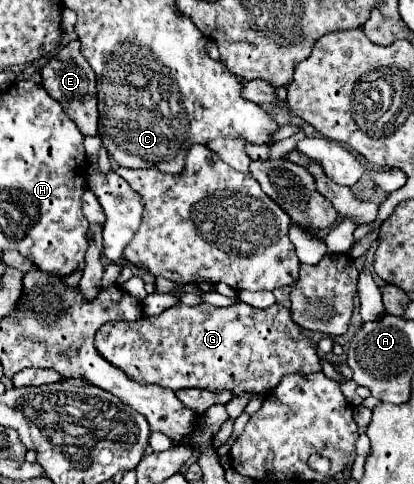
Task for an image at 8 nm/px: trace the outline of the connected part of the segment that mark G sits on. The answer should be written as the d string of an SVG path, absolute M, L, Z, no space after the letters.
M240 299L230 307L212 307L204 303L186 307L182 303L176 303L158 317L146 317L142 323L124 323L124 321L104 323L96 333L94 345L98 353L106 357L106 361L120 367L130 379L146 385L156 383L172 391L196 387L214 393L230 391L234 397L242 397L246 393L264 395L272 391L286 373L308 375L322 369L316 343L304 333L300 325L292 321L290 311L280 303L274 303L272 307L266 309L256 309Z

